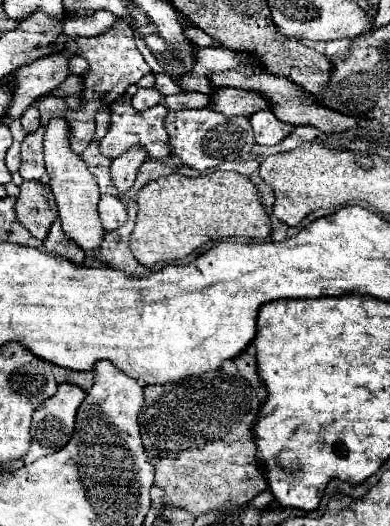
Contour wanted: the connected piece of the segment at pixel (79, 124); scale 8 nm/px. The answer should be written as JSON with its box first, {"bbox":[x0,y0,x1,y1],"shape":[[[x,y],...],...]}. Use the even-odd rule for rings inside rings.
{"bbox":[48,18,150,152],"shape":[[[120,18],[116,20],[116,30],[108,30],[104,34],[92,36],[92,38],[78,38],[78,56],[86,58],[90,62],[90,70],[84,74],[84,92],[82,92],[82,108],[80,110],[70,110],[66,106],[66,102],[62,100],[62,104],[56,110],[50,110],[48,116],[56,116],[56,114],[66,114],[70,128],[72,128],[72,150],[74,152],[84,152],[84,148],[92,142],[94,138],[94,116],[98,112],[100,106],[110,106],[116,98],[120,98],[130,84],[136,84],[142,76],[150,74],[150,68],[146,66],[146,60],[142,58],[142,54],[136,48],[132,30],[126,22],[122,22]]]}

